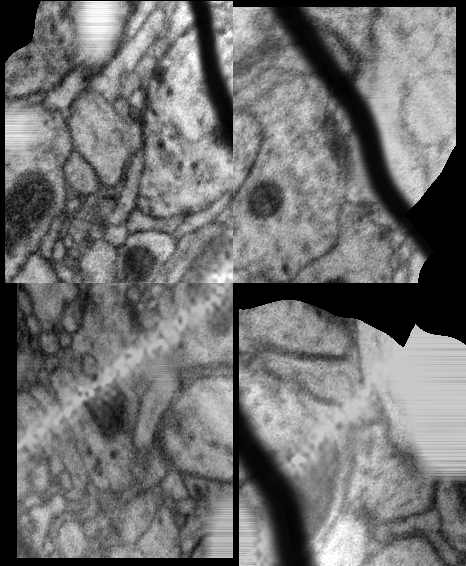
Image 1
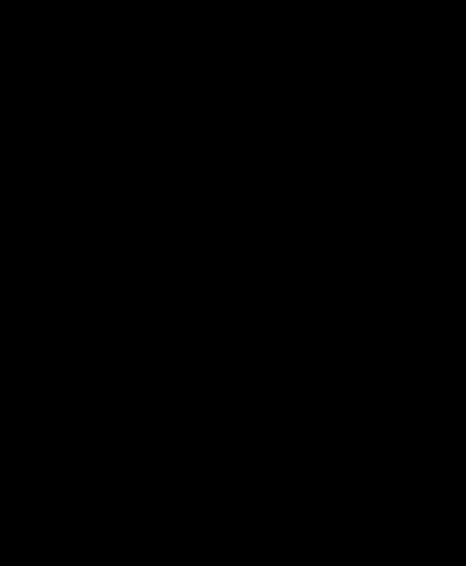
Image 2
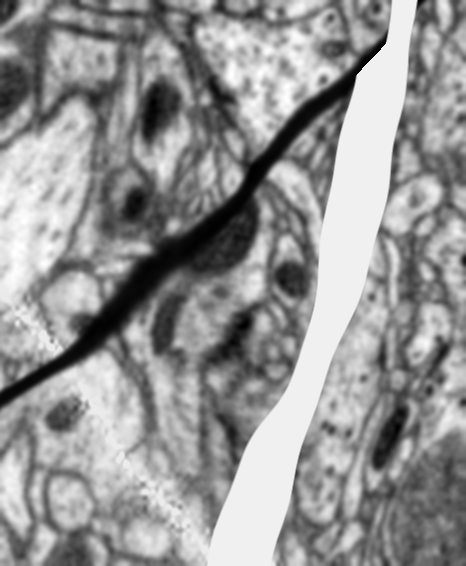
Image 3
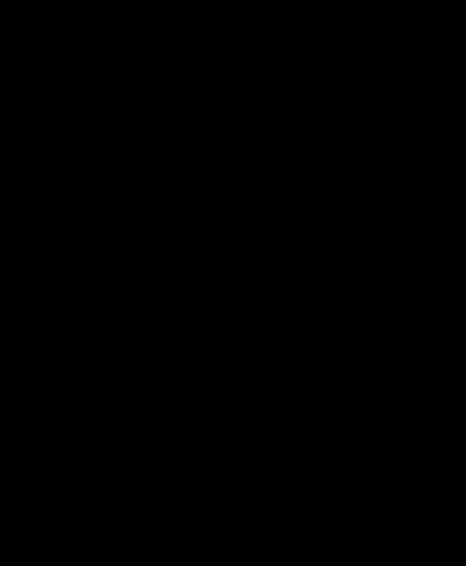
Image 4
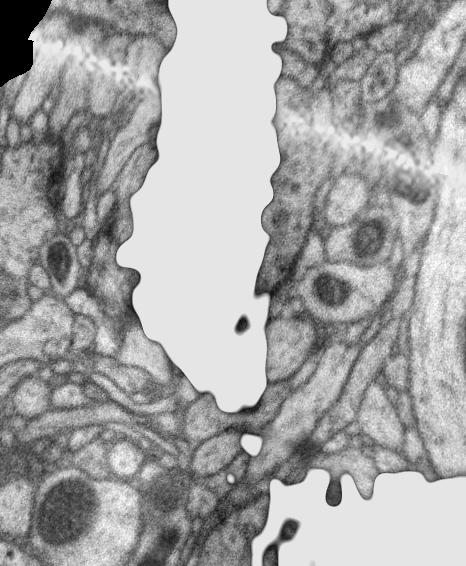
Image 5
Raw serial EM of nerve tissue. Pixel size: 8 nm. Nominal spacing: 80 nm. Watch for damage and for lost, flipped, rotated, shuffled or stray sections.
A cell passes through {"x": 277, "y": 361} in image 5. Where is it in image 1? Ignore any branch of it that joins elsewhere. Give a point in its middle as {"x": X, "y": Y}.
{"x": 219, "y": 429}

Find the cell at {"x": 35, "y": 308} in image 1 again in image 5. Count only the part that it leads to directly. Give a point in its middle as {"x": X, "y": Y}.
{"x": 71, "y": 202}

